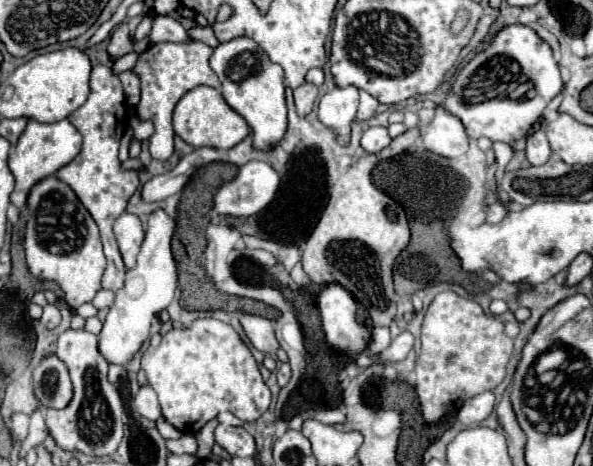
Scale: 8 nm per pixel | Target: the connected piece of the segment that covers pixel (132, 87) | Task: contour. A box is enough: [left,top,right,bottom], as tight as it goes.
[118,70,141,107]

